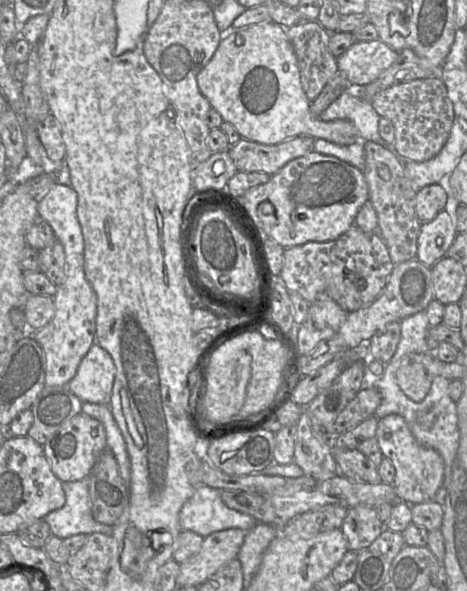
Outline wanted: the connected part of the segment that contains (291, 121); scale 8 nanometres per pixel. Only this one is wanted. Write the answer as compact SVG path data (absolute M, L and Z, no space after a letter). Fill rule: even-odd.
M267 20L248 24L239 28L229 26L221 31L221 41L208 64L198 73L197 83L200 92L208 99L225 122L231 123L241 138L261 144L278 144L298 135L310 135L340 145L350 145L359 140L354 124L347 119L324 121L310 111L310 101L303 90L298 59L293 45L280 24ZM237 35L244 38L241 46L235 44Z

